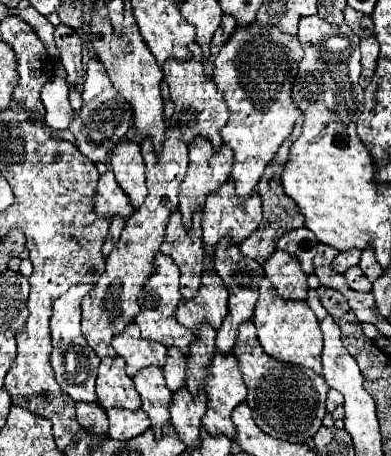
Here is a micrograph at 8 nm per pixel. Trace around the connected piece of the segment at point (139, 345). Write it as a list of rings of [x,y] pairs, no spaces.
[[[135,323],[127,325],[127,329],[113,339],[113,347],[117,355],[121,355],[127,363],[127,375],[133,377],[139,369],[145,367],[163,367],[167,361],[167,347],[155,341],[141,339]]]

